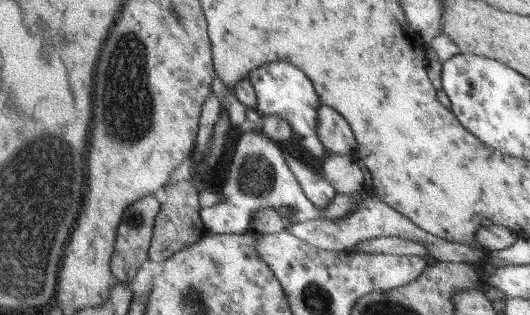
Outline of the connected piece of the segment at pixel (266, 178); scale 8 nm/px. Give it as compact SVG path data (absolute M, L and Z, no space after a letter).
M260 132L242 133L234 149L234 157L226 175L221 201L211 207L202 209L203 223L206 232L215 234L244 234L254 226L256 211L264 208L290 207L298 211L300 221L317 220L320 218L339 219L356 209L357 193L337 192L327 210L314 207L304 193L296 175L278 147L270 138Z

